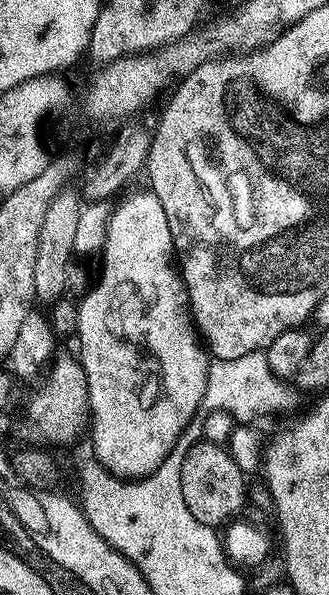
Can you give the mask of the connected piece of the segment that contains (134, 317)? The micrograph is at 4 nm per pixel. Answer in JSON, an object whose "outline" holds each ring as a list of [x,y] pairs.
{"outline":[[[151,191],[131,192],[114,206],[101,257],[103,273],[78,313],[77,359],[87,375],[95,455],[113,474],[138,478],[155,472],[165,462],[189,421],[202,409],[209,356],[191,314],[191,299],[177,267],[165,210]]]}

